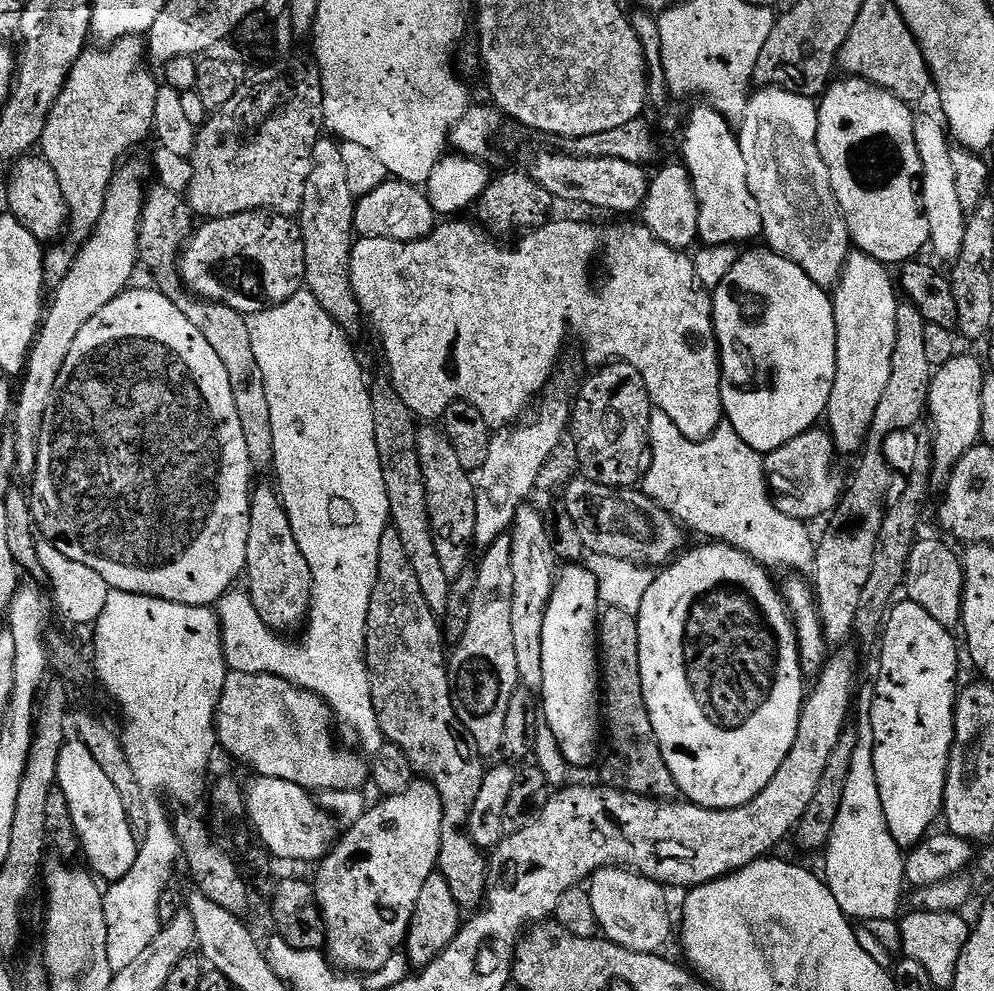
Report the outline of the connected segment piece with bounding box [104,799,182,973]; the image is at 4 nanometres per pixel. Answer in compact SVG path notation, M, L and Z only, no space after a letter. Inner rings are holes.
M149 799L148 829L146 838L139 841L138 851L134 858L134 867L126 878L111 881L104 892L104 909L106 910L106 950L110 954L110 966L113 973L126 970L130 962L146 951L146 946L154 942L160 933L161 924L158 916L159 898L173 883L172 871L176 868L176 860L181 859L180 843L176 837L173 817L168 817L164 804L160 800Z

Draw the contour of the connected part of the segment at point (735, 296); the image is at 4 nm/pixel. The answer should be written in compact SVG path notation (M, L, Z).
M771 250L763 251L741 254L711 297L712 321L720 343L724 420L738 430L738 438L746 446L767 454L817 427L827 413L836 373L836 323L832 297L825 289L819 288L794 262Z

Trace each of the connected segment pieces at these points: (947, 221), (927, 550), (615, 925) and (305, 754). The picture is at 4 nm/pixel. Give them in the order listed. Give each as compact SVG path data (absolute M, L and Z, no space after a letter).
M939 115L916 116L914 142L918 142L918 158L922 158L922 203L926 222L930 222L930 252L940 260L956 261L966 233L966 213L957 197L954 183L954 162L950 159L953 147L945 121Z
M917 539L908 559L906 596L913 600L930 618L942 622L950 630L961 627L964 618L964 565L940 540Z
M624 866L615 868L599 868L590 878L590 902L594 902L594 918L598 918L600 932L607 939L612 940L618 946L622 946L631 952L651 952L653 954L661 951L660 947L668 940L668 931L672 928L672 920L668 917L668 900L664 897L665 889L655 884L650 878L633 872Z
M229 671L226 682L222 686L222 698L216 707L216 738L221 749L225 748L236 760L241 760L248 768L253 768L256 776L266 778L282 778L282 782L294 782L294 786L307 788L313 794L323 794L325 792L355 792L363 789L370 780L370 764L363 755L355 756L352 752L347 752L344 748L336 748L337 737L334 735L334 717L332 711L328 709L328 704L313 692L307 692L305 688L295 688L290 682L286 682L277 676L270 674L242 674L241 672Z

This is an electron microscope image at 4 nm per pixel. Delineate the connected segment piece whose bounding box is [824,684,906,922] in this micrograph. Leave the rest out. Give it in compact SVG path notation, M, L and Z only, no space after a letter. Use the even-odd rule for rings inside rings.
M861 685L855 699L858 714L854 755L847 774L842 803L834 820L834 829L824 848L826 864L824 881L839 908L849 919L865 922L870 919L895 919L902 902L902 888L906 886L904 850L894 842L889 823L878 793L877 775L874 771L874 728L870 710L876 690L873 685Z

